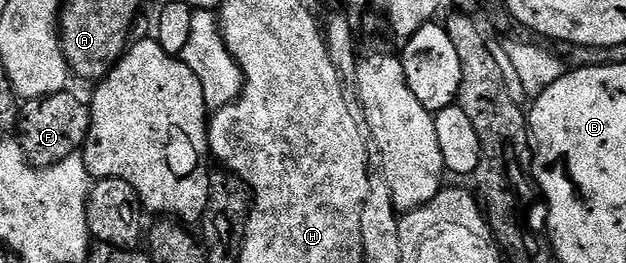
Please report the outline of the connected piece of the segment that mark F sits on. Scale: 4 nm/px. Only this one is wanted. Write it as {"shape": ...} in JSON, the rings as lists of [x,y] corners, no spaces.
{"shape":[[[72,90],[50,94],[46,98],[23,101],[18,125],[20,148],[32,167],[53,168],[68,156],[75,156],[83,149],[91,121],[91,107],[85,101],[83,104]]]}

